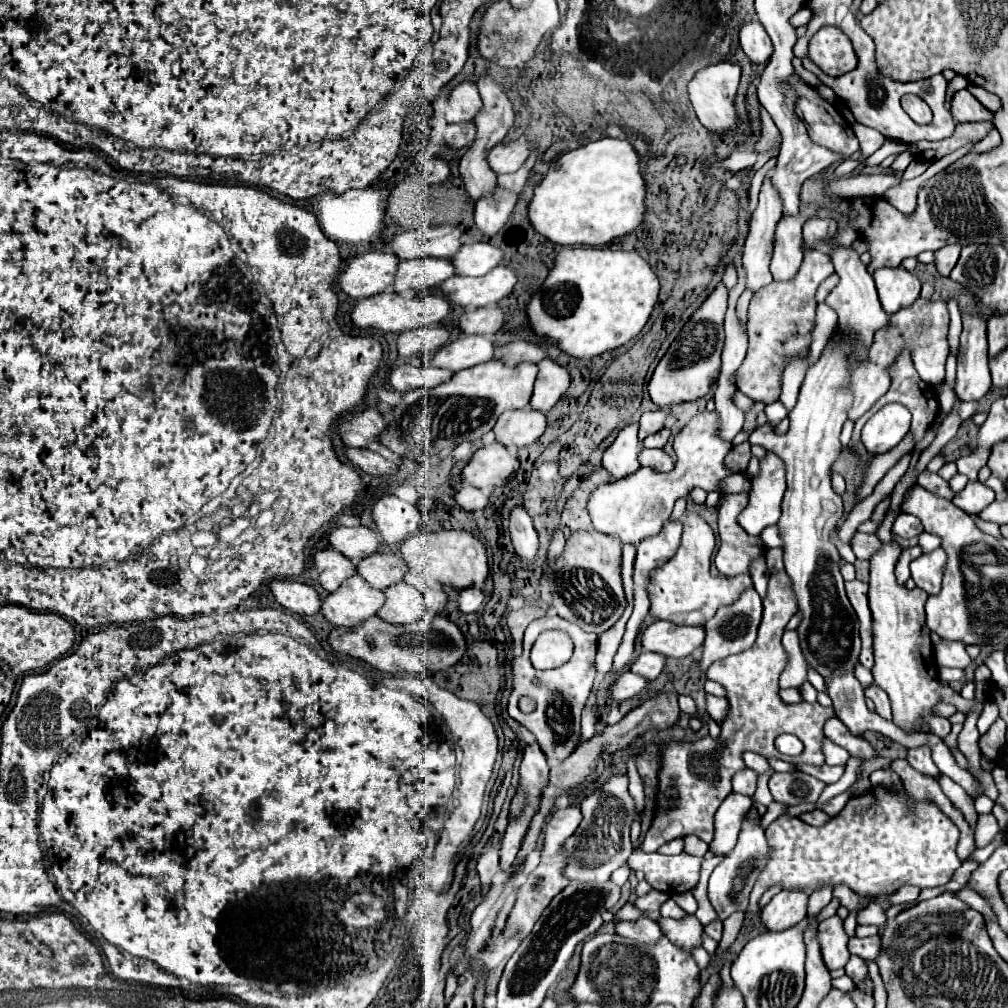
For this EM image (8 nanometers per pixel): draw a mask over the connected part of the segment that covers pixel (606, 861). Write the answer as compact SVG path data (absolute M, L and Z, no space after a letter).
M611 776L607 784L581 800L583 822L563 848L567 858L565 876L569 876L571 882L605 884L609 876L627 862L633 852L633 844L629 840L629 828L635 816L633 806L633 798L627 792L627 776Z

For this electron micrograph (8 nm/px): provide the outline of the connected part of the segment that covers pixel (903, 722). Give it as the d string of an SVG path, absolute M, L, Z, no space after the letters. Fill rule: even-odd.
M885 542L869 558L871 578L869 578L869 608L873 612L873 650L875 666L873 678L879 688L889 694L893 706L893 722L901 726L903 732L913 734L919 730L921 720L927 722L931 734L943 738L951 732L951 722L947 718L935 716L933 708L939 702L959 700L959 693L949 686L943 686L937 678L937 666L933 660L933 646L929 640L929 628L925 624L925 600L927 594L919 588L907 590L897 584L895 564L901 554L897 542Z

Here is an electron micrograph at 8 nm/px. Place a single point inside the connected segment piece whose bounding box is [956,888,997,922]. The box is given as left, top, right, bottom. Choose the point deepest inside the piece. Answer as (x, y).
(974, 900)

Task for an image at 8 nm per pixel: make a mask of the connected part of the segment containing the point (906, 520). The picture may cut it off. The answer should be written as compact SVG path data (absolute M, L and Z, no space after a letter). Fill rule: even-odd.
M901 512L901 514L895 518L891 532L893 532L895 536L901 536L901 538L915 538L915 536L919 536L919 534L923 532L923 524L921 524L915 516Z

